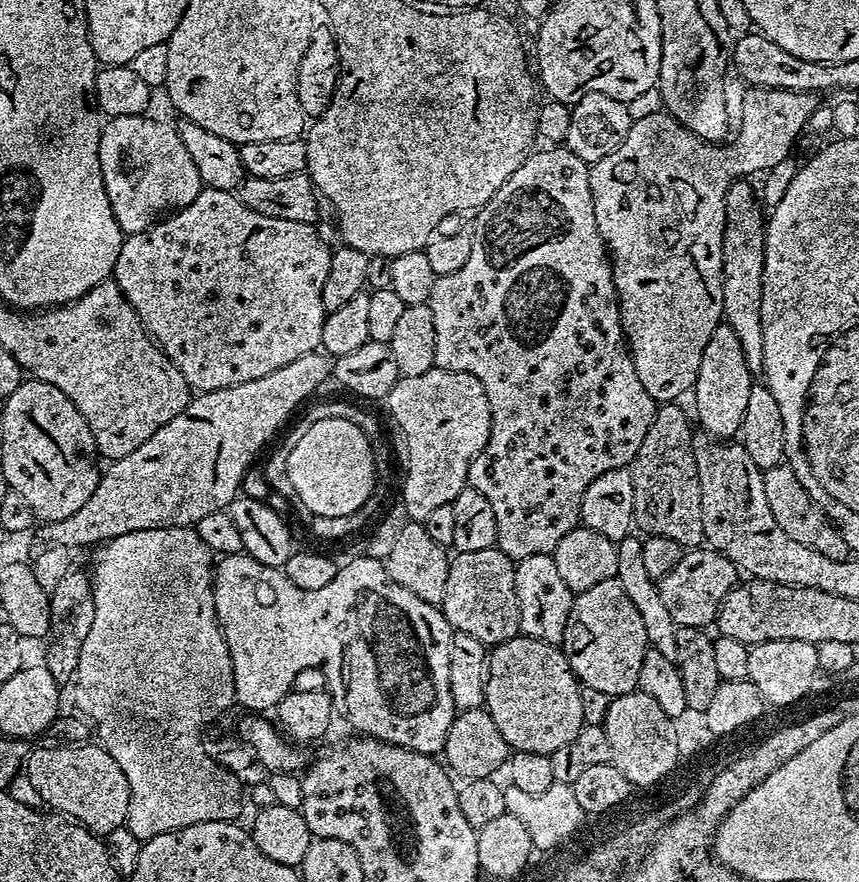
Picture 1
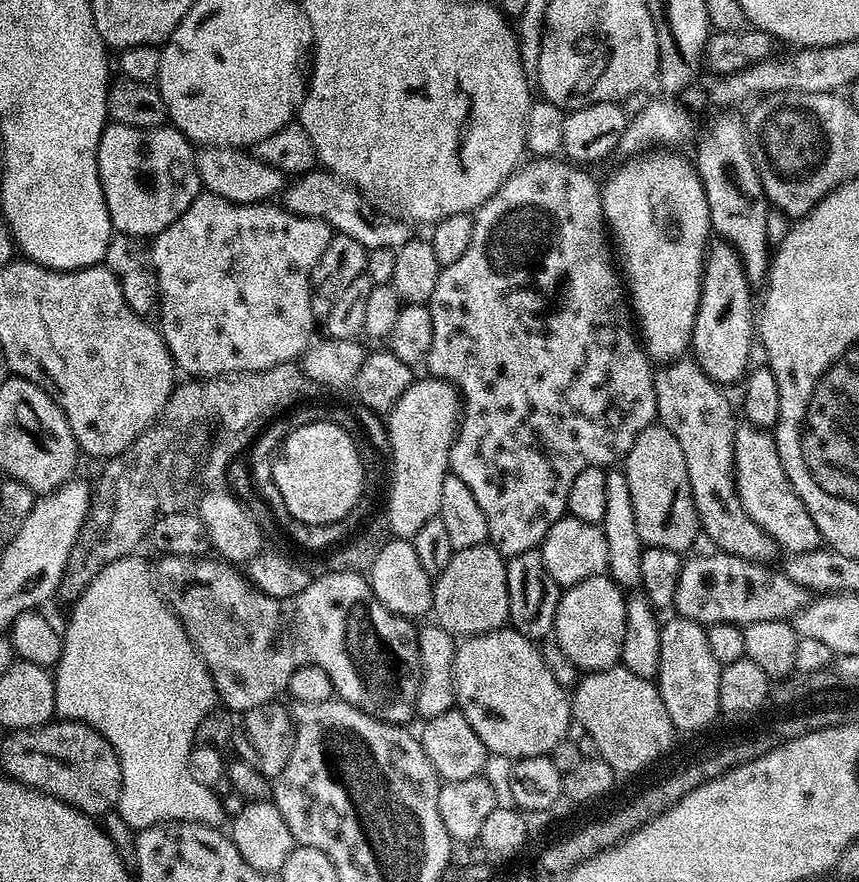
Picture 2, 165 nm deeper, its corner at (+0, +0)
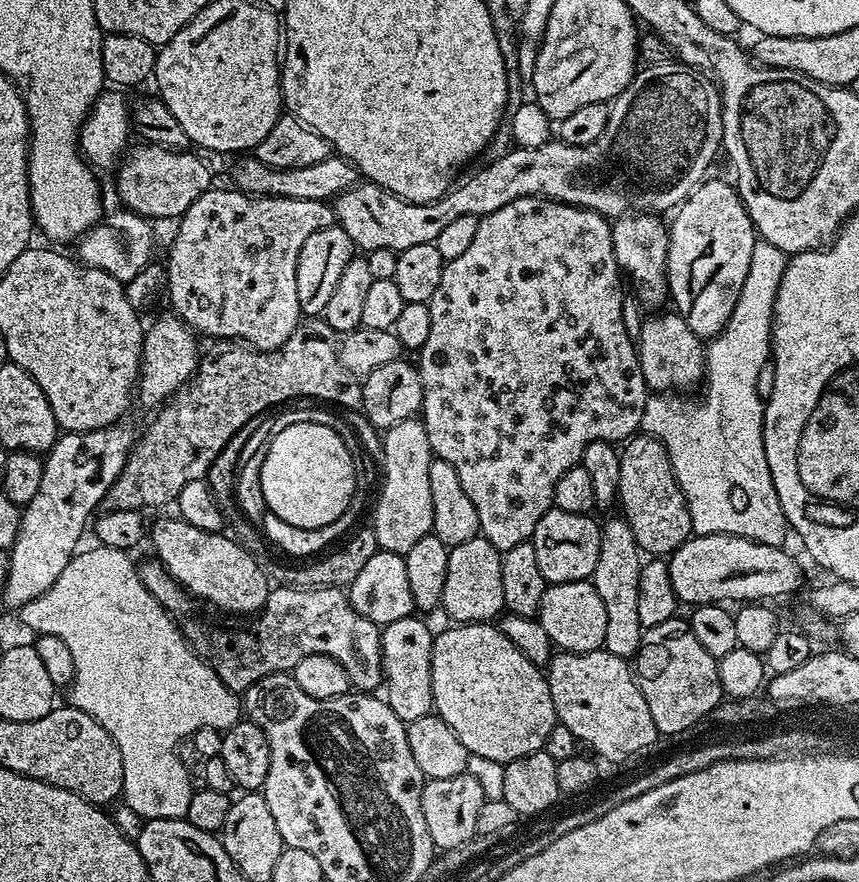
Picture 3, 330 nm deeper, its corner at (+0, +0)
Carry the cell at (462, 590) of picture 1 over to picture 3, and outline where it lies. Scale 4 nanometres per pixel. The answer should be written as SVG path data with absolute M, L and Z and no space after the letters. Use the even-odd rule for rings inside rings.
M483 534L450 549L445 589L442 590L440 603L443 610L453 616L453 621L461 624L492 622L505 611L501 559L501 553Z

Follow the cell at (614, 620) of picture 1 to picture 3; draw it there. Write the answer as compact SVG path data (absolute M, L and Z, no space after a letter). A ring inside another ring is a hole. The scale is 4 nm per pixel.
M588 580L548 584L542 594L538 619L557 649L582 653L599 652L604 647L606 606L602 606L598 590Z

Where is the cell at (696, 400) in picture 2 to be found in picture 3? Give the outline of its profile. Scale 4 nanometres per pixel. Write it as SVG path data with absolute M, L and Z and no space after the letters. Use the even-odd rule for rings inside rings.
M664 312L648 317L636 334L639 366L645 384L652 390L668 390L679 380L696 380L703 377L706 368L706 352L701 337L690 330L676 312Z

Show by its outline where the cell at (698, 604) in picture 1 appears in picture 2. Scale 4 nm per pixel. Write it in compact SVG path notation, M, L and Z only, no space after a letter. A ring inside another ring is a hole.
M713 552L688 559L681 565L675 586L673 609L685 620L702 626L709 624L753 624L758 621L790 620L808 603L811 593L784 576L760 567L755 561Z

